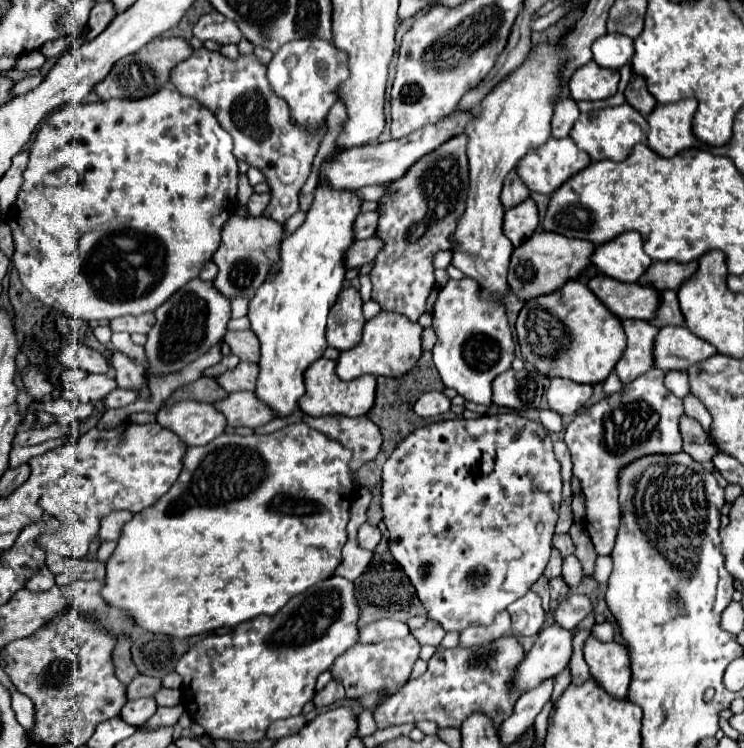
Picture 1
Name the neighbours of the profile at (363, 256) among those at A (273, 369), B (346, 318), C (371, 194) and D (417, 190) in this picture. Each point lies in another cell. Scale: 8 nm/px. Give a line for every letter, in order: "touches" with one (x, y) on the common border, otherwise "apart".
A: touches (345, 255)
B: apart
C: apart
D: touches (380, 247)

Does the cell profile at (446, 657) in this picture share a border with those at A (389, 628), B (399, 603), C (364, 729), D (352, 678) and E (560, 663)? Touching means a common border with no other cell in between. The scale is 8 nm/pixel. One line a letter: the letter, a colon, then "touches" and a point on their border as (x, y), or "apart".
A: apart
B: apart
C: touches (374, 718)
D: touches (396, 691)
E: touches (512, 676)

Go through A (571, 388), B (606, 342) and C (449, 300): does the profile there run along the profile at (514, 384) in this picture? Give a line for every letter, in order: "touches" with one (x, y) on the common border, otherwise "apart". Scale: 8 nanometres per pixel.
A: touches (545, 391)
B: touches (543, 374)
C: touches (492, 381)

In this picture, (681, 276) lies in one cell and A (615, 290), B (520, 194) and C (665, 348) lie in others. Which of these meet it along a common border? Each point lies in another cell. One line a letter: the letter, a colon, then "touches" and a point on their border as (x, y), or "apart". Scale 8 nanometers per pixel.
A: touches (648, 286)
B: apart
C: apart

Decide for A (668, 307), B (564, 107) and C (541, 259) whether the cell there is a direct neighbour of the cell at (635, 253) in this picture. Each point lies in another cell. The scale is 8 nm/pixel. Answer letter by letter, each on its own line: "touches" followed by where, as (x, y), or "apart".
A: apart
B: apart
C: touches (592, 255)

